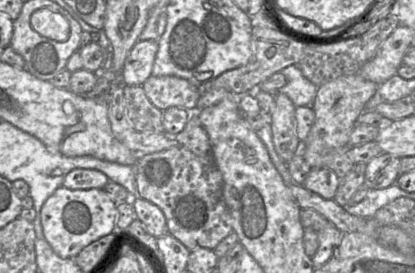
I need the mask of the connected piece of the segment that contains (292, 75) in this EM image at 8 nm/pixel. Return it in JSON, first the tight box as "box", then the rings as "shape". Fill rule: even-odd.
{"box":[278,65,318,108],"shape":[[[296,65],[288,66],[281,72],[286,78],[286,85],[278,92],[285,94],[296,108],[311,107],[318,87],[306,79]]]}

